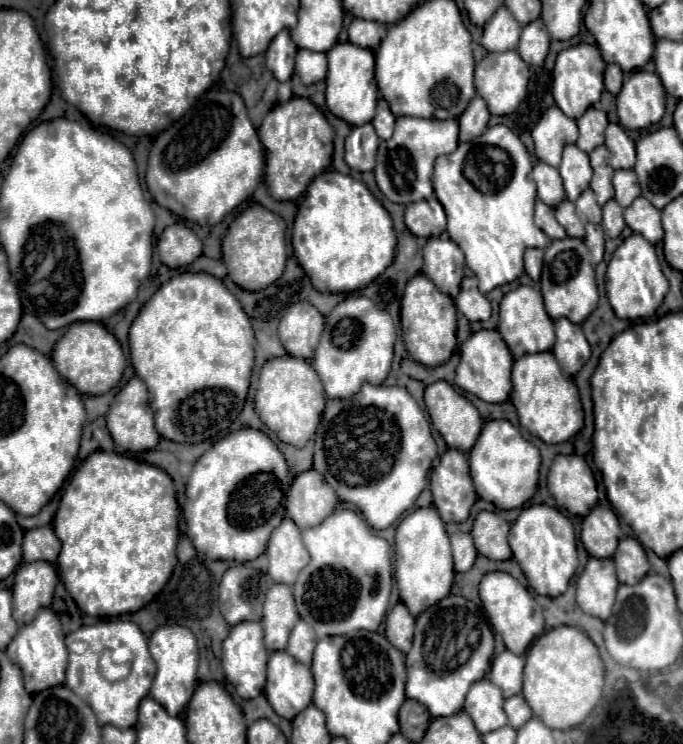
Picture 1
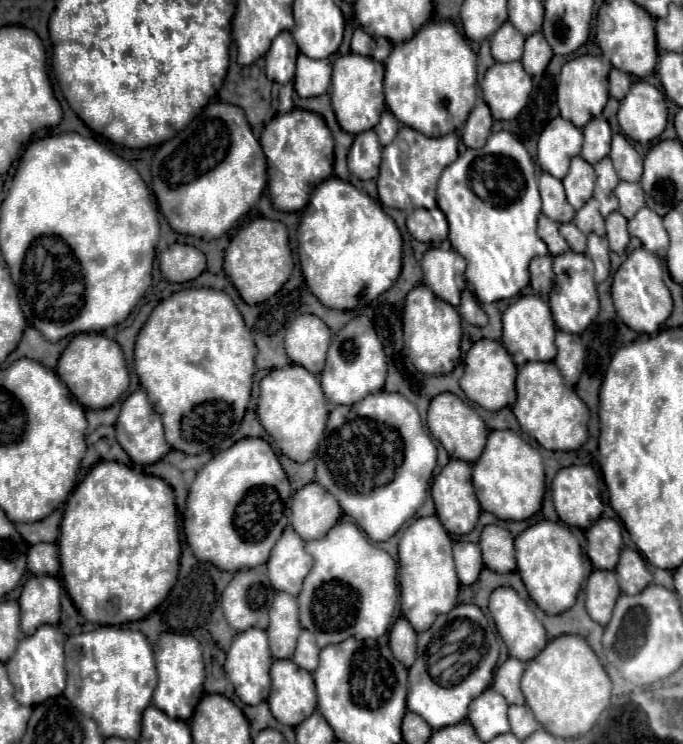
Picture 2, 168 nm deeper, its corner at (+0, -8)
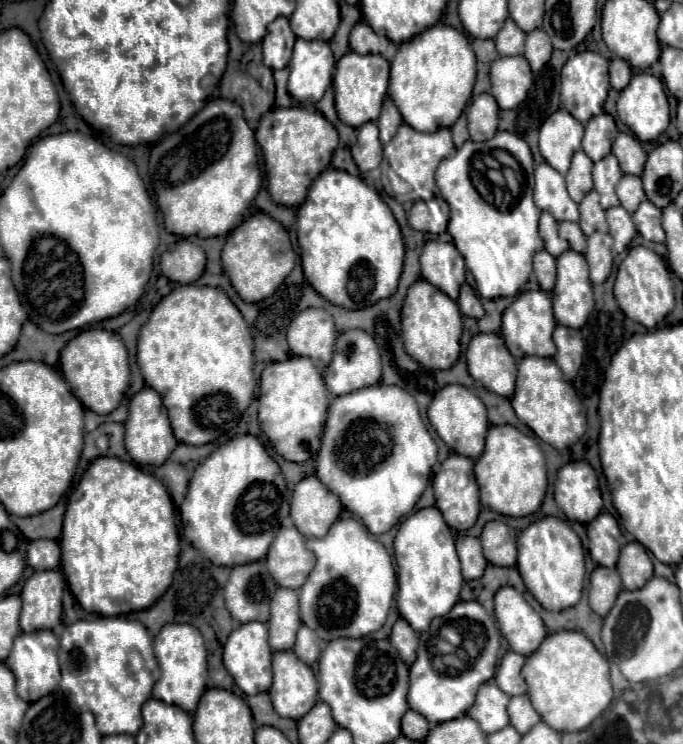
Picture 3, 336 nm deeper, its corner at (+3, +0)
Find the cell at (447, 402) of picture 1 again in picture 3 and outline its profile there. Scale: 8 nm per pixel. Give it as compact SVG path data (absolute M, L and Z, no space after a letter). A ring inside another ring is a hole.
M449 384L443 390L439 390L439 394L433 398L433 402L427 410L427 418L449 450L453 450L461 456L469 456L469 458L481 456L481 452L485 448L485 434L489 428L487 410L485 410L483 402L477 396L473 396L467 388Z

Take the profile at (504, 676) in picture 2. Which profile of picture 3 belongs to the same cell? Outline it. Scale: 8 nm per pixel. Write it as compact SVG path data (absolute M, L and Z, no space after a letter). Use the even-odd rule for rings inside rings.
M507 652L497 668L497 674L495 674L495 682L497 686L509 694L509 696L519 696L519 694L525 694L527 692L527 686L525 686L525 680L521 678L521 668L525 664L525 656L517 654L517 652Z

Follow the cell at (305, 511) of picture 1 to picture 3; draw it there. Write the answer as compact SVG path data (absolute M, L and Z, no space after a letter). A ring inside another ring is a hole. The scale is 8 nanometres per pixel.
M317 476L303 478L291 496L291 520L307 538L323 538L339 518L339 498Z

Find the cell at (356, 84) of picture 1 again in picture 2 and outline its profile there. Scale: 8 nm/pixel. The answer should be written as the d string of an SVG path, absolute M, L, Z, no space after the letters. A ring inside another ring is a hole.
M348 54L348 56L338 56L334 60L334 74L332 74L332 108L336 112L338 124L342 130L350 134L366 132L372 130L380 114L384 110L384 64L376 64L368 56L358 56L358 54Z

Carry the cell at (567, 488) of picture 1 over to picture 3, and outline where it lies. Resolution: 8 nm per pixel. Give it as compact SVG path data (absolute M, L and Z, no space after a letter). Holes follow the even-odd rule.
M569 462L559 468L555 502L567 520L589 524L603 508L597 474L589 462Z

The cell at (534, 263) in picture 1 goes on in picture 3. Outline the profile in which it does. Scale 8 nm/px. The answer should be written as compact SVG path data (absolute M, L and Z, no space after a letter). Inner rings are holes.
M547 250L537 252L533 256L533 270L541 290L549 292L555 286L555 258Z

